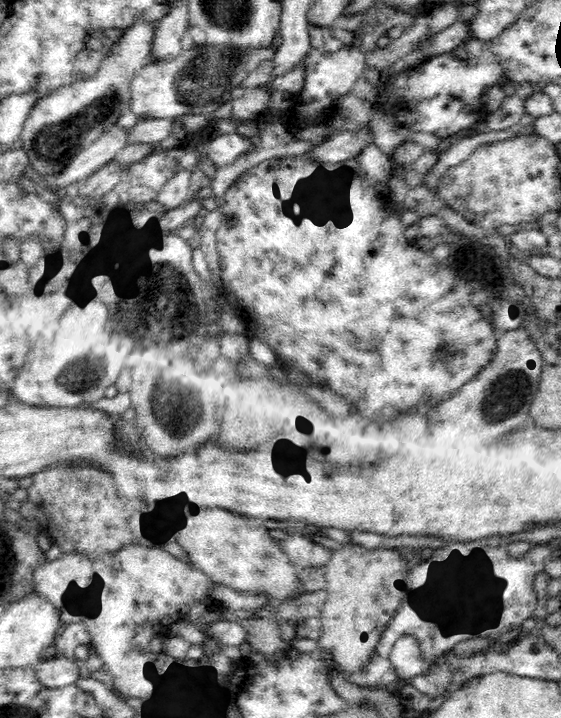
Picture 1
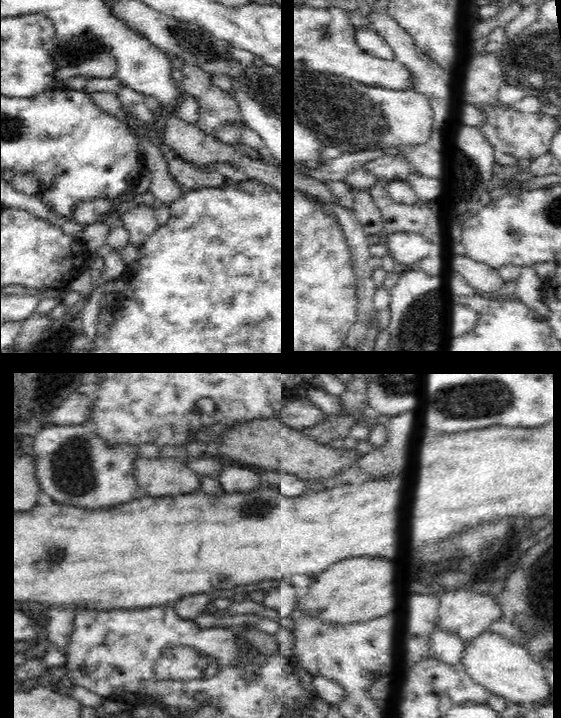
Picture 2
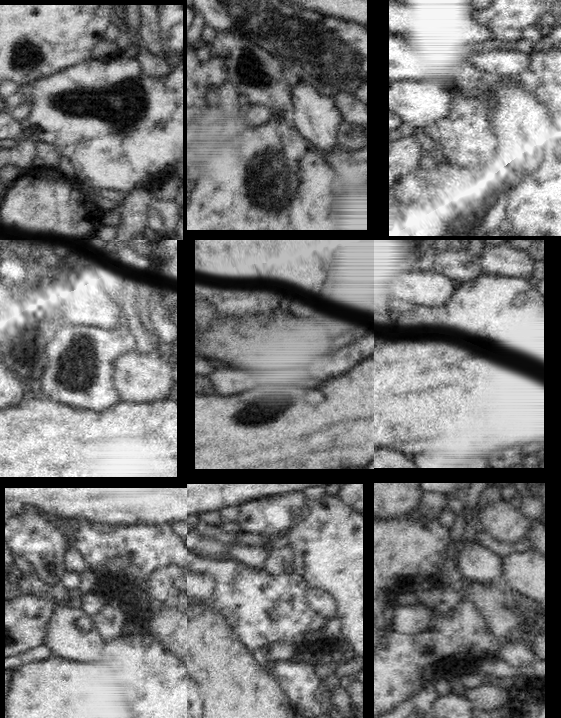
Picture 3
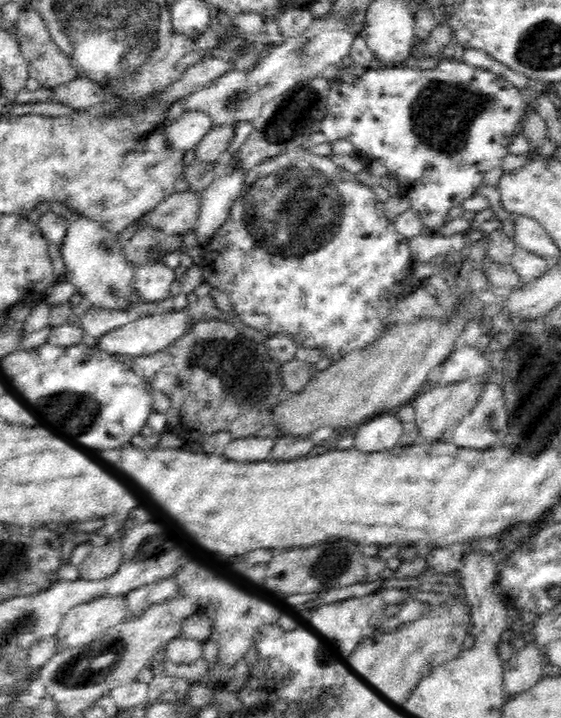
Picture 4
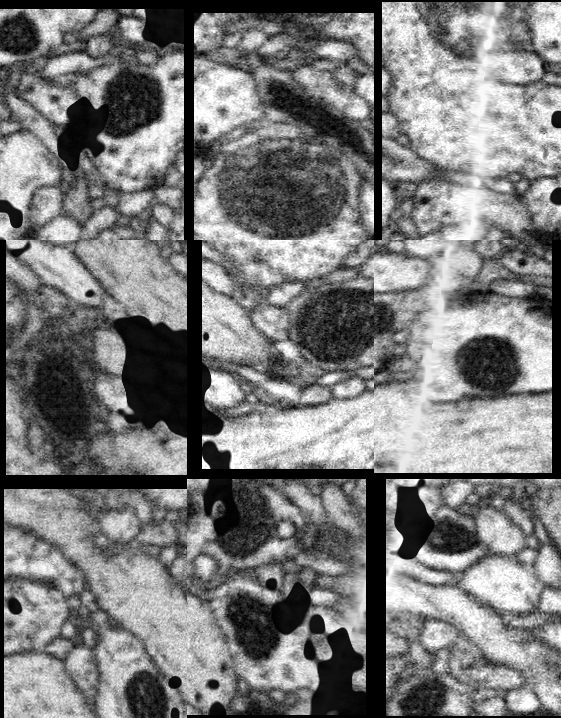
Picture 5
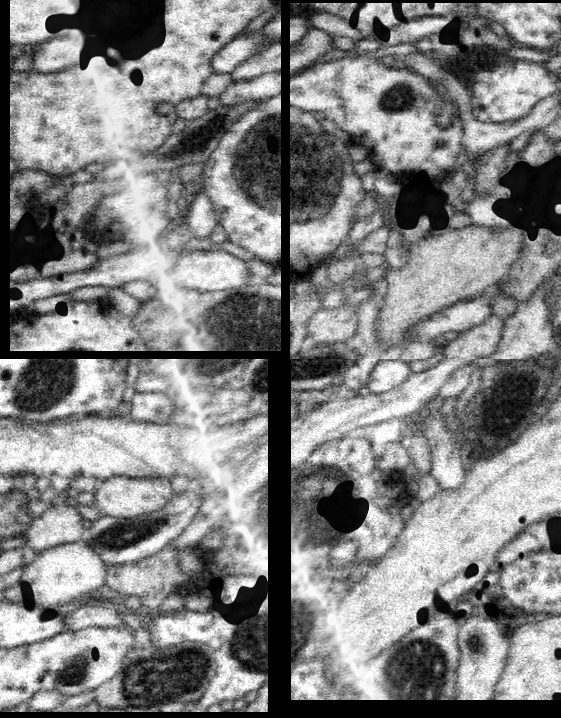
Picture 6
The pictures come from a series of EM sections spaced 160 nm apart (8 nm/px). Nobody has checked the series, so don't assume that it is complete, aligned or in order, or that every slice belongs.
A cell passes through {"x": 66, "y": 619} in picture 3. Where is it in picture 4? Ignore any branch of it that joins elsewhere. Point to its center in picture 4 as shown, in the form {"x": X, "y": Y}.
{"x": 525, "y": 669}

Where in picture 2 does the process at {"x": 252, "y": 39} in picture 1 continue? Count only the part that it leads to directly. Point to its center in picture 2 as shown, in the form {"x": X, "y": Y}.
{"x": 312, "y": 40}

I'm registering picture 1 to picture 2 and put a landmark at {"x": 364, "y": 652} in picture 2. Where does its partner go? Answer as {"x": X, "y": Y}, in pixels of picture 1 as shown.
{"x": 205, "y": 596}

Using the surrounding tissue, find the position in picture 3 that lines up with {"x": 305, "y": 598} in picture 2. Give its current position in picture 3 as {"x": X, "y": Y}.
{"x": 312, "y": 513}

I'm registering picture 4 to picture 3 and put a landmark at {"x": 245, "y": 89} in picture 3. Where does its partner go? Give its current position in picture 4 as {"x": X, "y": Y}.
{"x": 318, "y": 124}

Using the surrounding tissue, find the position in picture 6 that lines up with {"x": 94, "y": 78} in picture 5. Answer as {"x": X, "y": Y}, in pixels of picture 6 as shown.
{"x": 467, "y": 72}

